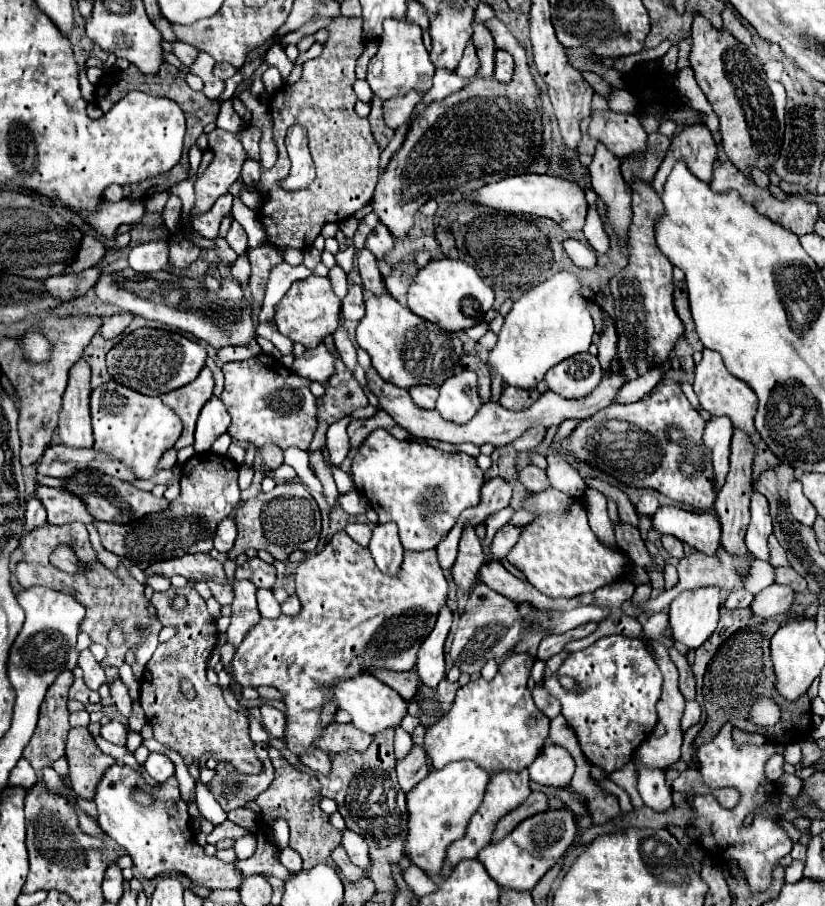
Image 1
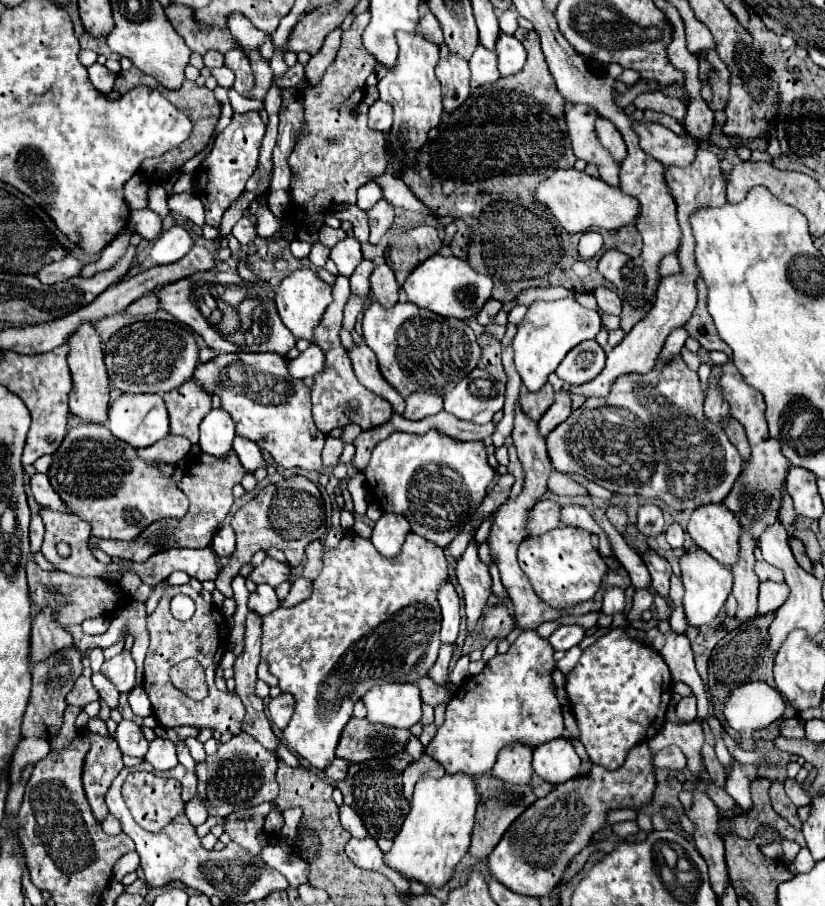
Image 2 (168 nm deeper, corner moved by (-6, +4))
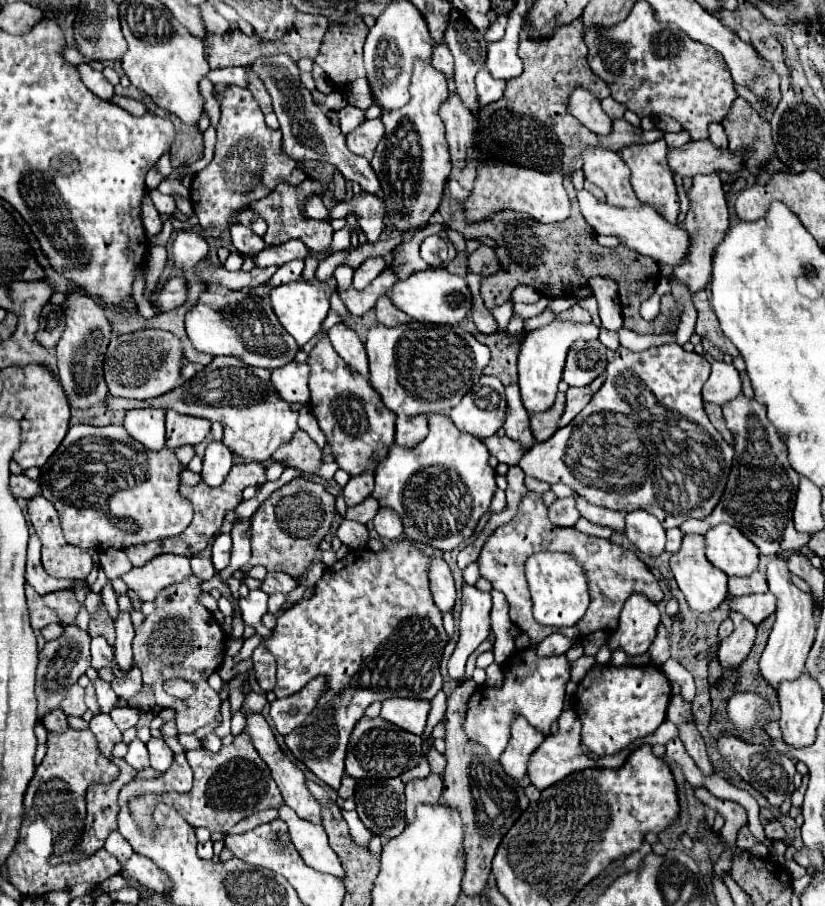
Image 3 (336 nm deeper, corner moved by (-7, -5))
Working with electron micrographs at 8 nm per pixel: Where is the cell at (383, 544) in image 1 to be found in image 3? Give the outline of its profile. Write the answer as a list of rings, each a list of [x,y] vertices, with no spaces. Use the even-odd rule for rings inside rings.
[[[380,508],[376,518],[374,518],[374,528],[378,532],[378,536],[382,538],[400,538],[404,534],[404,528],[402,528],[402,522],[398,518],[398,514],[392,510],[392,508]]]

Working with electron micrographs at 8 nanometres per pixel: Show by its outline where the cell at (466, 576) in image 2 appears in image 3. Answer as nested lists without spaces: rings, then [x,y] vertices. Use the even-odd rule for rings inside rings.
[[[472,584],[462,588],[462,614],[460,614],[460,640],[448,662],[448,674],[454,680],[464,676],[468,656],[488,638],[490,634],[490,608],[492,596]]]

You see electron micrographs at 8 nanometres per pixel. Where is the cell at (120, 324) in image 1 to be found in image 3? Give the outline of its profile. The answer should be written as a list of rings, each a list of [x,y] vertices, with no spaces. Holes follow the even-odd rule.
[[[174,276],[158,290],[158,298],[152,302],[152,306],[154,310],[168,312],[178,308],[184,300],[186,300],[186,280],[184,276]]]

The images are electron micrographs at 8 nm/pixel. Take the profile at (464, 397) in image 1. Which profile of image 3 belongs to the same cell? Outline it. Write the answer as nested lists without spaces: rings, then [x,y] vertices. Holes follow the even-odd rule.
[[[482,376],[476,390],[470,390],[458,406],[450,410],[450,418],[460,432],[486,438],[496,434],[506,418],[504,386],[498,378]]]

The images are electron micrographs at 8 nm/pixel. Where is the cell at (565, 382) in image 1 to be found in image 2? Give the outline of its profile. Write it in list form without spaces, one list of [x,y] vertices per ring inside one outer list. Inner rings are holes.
[[[591,339],[583,341],[581,345],[575,345],[575,349],[571,349],[571,353],[567,353],[567,357],[559,363],[555,373],[569,385],[583,385],[597,377],[603,367],[605,353],[601,345]]]

